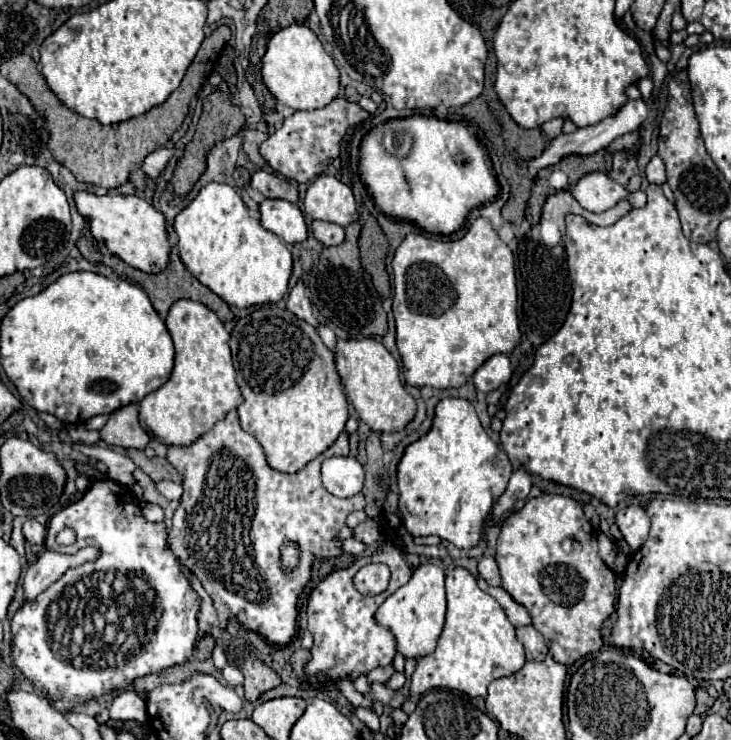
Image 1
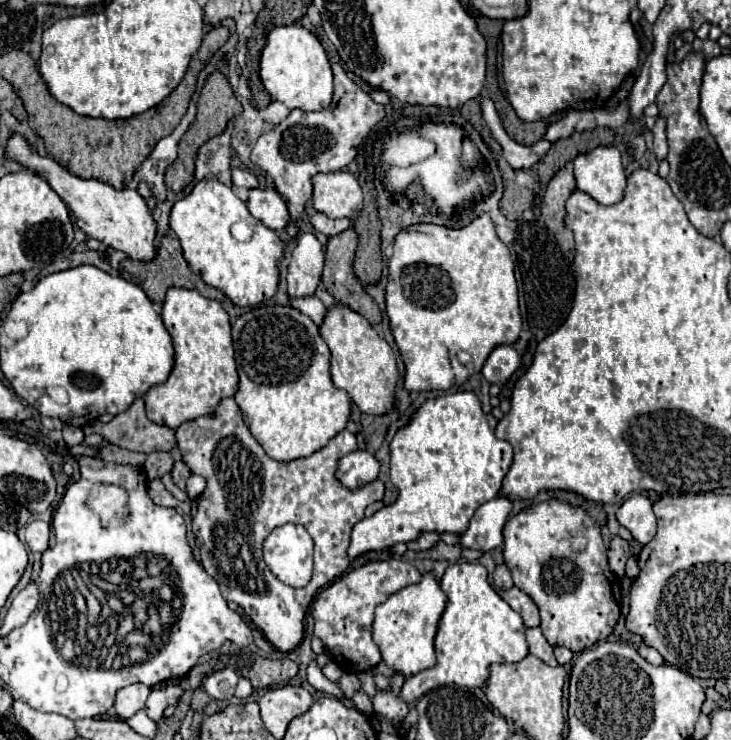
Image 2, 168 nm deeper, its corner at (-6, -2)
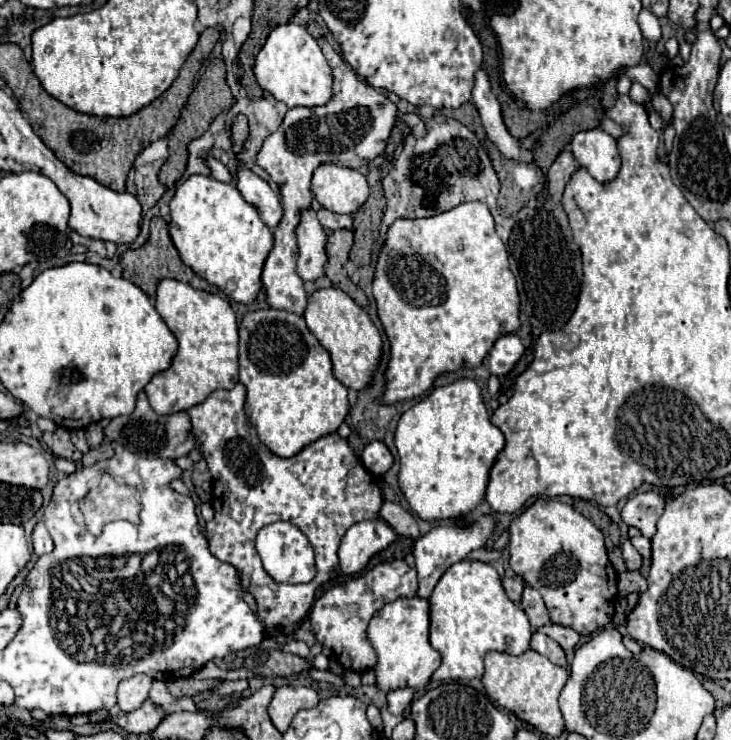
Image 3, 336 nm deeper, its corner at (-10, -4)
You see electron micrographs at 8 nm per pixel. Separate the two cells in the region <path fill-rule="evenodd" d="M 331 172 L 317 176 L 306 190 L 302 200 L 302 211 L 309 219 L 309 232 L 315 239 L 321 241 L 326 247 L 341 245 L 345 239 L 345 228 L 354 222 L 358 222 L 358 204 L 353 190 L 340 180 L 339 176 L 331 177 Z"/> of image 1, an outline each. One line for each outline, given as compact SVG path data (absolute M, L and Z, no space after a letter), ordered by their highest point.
M330 173L317 176L310 183L301 209L309 221L327 221L344 228L358 222L358 204L353 190Z
M309 221L309 232L326 247L341 245L345 239L345 228L327 221Z

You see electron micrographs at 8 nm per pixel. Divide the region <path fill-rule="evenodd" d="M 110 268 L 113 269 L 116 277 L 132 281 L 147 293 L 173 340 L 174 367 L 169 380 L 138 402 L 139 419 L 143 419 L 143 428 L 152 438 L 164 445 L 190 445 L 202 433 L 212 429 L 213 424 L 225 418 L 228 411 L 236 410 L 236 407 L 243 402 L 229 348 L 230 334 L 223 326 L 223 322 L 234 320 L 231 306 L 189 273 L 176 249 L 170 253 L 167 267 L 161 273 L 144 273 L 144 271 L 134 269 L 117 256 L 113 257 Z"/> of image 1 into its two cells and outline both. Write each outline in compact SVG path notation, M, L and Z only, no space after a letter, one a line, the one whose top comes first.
M173 249L170 253L167 267L161 273L144 273L144 271L134 269L134 267L131 267L131 265L128 265L117 256L113 257L110 268L113 269L116 277L125 279L125 281L132 281L147 293L149 300L153 304L159 317L161 317L161 320L164 320L169 312L169 308L171 308L171 305L173 305L175 301L178 301L178 299L192 299L193 301L203 303L203 305L206 305L217 314L217 317L221 319L221 322L231 322L234 320L231 306L229 306L224 299L221 299L221 297L213 293L211 289L202 285L196 277L193 277L193 275L189 273L189 270L186 269L184 263L181 261L180 255L176 249Z
M192 299L175 301L164 322L175 350L173 371L163 386L138 402L139 419L160 443L190 445L243 402L229 348L230 334L217 314Z

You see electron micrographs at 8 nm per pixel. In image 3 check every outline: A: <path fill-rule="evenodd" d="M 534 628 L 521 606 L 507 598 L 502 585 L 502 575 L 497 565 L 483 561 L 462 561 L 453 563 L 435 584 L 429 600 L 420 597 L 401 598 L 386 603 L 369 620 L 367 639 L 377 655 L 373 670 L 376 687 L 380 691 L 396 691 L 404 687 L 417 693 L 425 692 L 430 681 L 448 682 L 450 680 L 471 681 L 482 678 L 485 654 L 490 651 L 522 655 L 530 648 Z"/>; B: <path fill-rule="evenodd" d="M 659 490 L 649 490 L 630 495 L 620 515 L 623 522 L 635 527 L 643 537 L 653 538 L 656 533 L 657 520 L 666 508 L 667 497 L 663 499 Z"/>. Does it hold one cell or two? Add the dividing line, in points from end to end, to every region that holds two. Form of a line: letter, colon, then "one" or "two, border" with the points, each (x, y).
A: two, border (428, 600), (428, 640), (440, 656), (440, 663), (432, 672), (432, 679)
B: one

